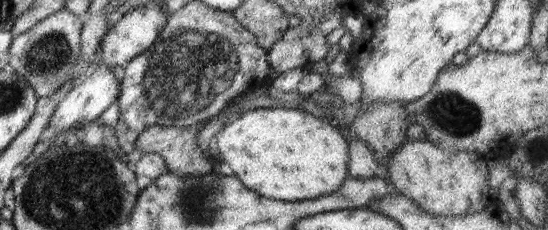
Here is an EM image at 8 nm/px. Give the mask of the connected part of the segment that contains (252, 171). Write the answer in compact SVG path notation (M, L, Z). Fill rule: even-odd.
M252 108L216 134L214 150L249 190L267 198L295 202L332 193L341 186L343 176L349 178L346 139L338 122L326 117L295 108Z

